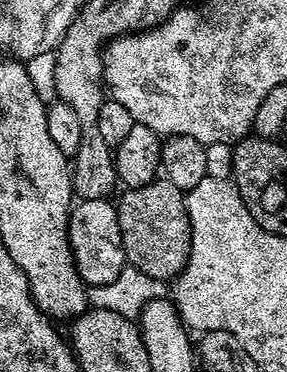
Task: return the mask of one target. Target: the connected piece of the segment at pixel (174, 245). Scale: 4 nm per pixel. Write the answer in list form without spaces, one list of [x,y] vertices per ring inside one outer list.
[[[155,179],[146,186],[127,188],[124,195],[116,201],[122,247],[126,253],[127,262],[133,267],[146,273],[150,278],[163,281],[174,280],[188,263],[190,254],[190,220],[186,210],[186,198],[183,190],[165,179]]]

